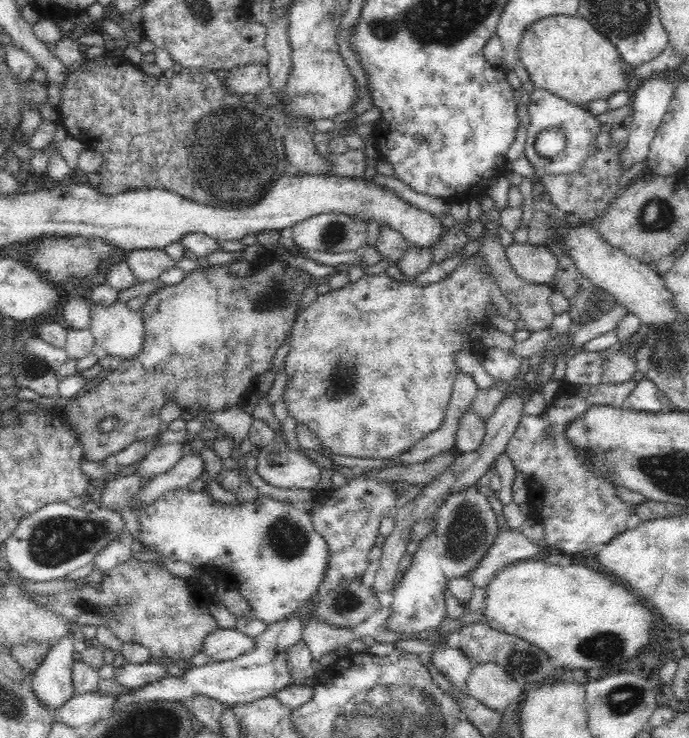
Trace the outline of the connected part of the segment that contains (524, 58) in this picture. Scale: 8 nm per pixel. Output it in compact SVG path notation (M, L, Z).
M558 14L540 18L526 28L519 43L519 61L528 72L533 86L564 98L564 101L571 104L583 106L592 100L606 100L611 94L630 90L633 86L627 72L630 66L622 61L616 47L582 17Z

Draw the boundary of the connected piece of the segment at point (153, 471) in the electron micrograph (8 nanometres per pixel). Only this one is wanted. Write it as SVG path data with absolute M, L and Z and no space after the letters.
M182 443L150 445L146 458L138 462L132 474L150 479L170 470L181 459L180 456L182 456Z

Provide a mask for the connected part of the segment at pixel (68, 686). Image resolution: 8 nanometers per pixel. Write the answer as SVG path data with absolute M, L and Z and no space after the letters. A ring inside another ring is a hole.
M69 631L66 637L52 644L28 686L50 712L74 696L71 668L78 657L74 642L74 634Z

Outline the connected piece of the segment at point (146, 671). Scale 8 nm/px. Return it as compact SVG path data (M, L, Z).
M124 663L114 669L113 678L118 684L127 689L136 689L146 684L156 682L158 678L166 676L166 665L159 663L132 664Z

